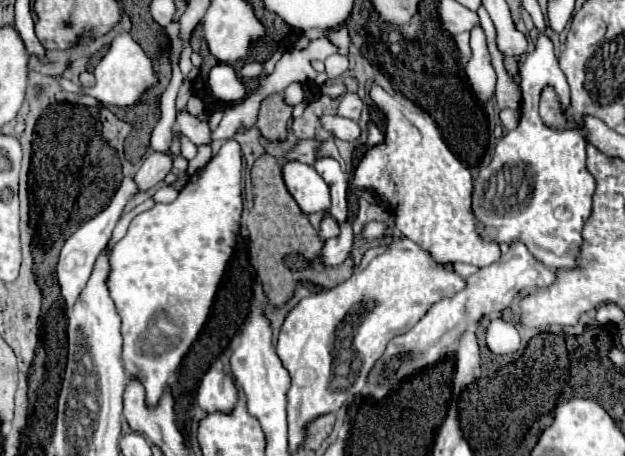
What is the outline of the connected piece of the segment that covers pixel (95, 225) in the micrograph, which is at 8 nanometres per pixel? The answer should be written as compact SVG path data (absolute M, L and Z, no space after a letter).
M123 178L123 184L121 188L115 192L111 204L103 210L103 214L99 212L95 218L91 218L89 222L85 222L63 246L61 250L61 256L59 256L59 264L57 264L57 282L59 282L59 290L61 290L61 296L65 300L65 306L71 310L71 306L75 306L75 302L79 300L79 294L83 290L83 286L87 284L87 278L91 276L91 270L93 270L93 264L95 264L95 258L101 254L101 250L107 246L107 240L123 212L123 208L129 204L129 200L137 194L137 186L133 184L131 178Z

